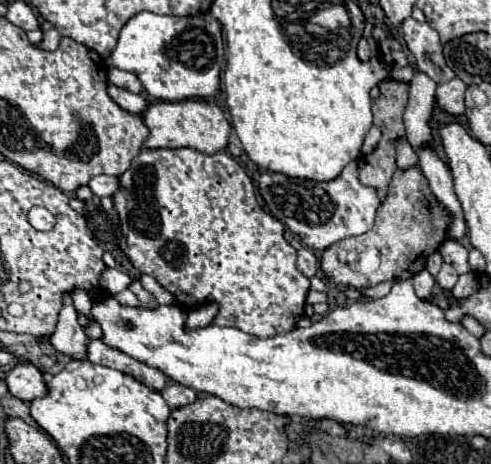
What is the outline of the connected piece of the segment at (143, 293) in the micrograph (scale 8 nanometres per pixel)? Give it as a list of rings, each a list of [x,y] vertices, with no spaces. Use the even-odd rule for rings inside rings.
[[[132,281],[132,285],[130,285],[130,291],[140,299],[140,303],[144,305],[144,307],[154,307],[156,305],[156,299],[154,299],[154,295],[152,293],[148,293],[142,285],[140,285],[140,281]]]

